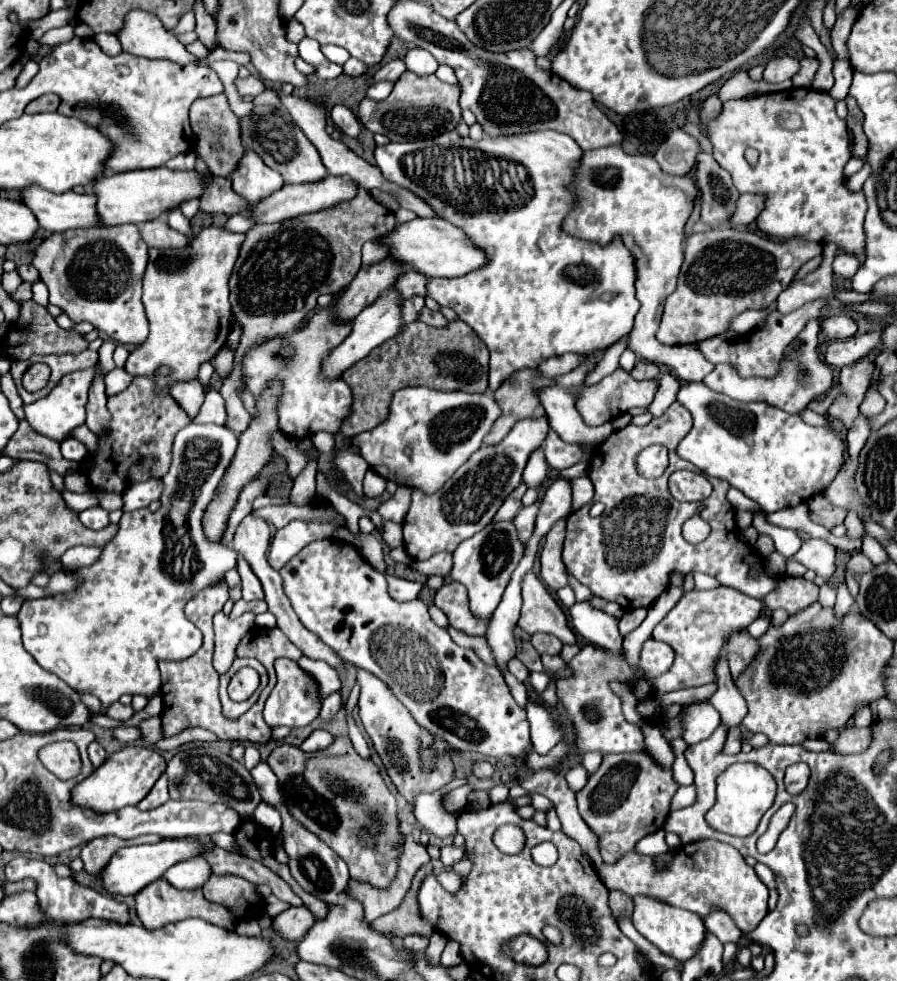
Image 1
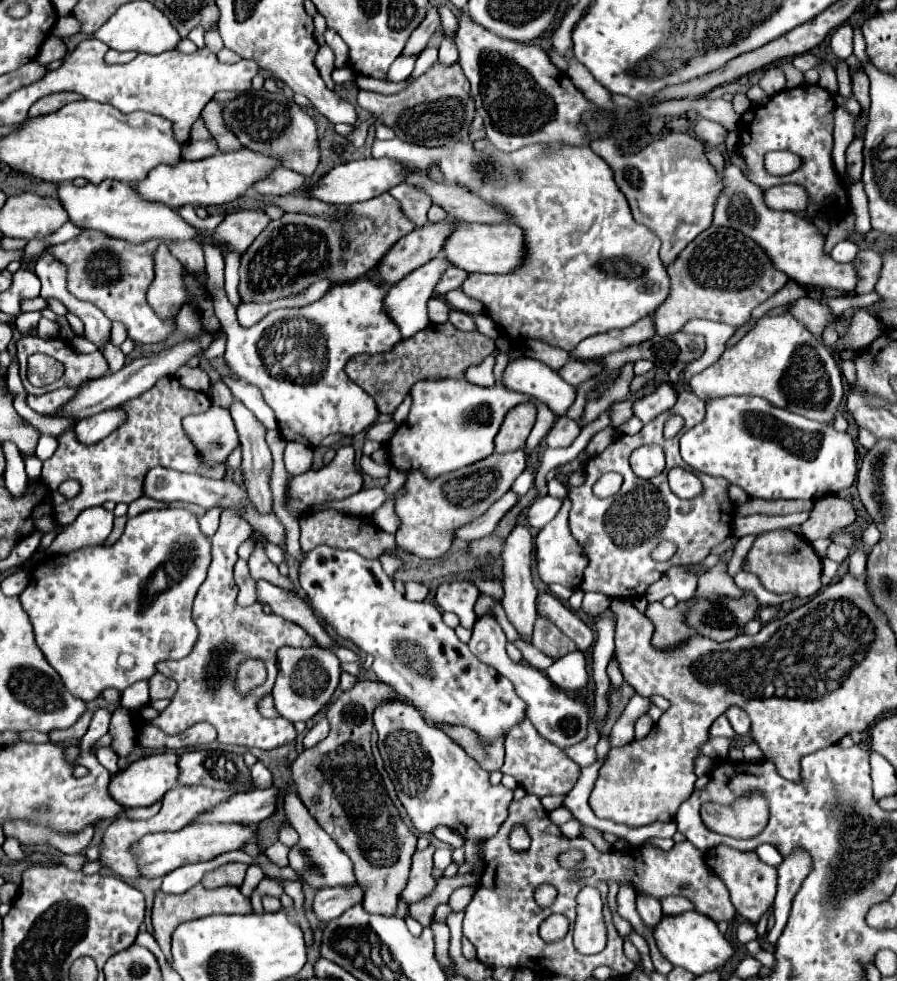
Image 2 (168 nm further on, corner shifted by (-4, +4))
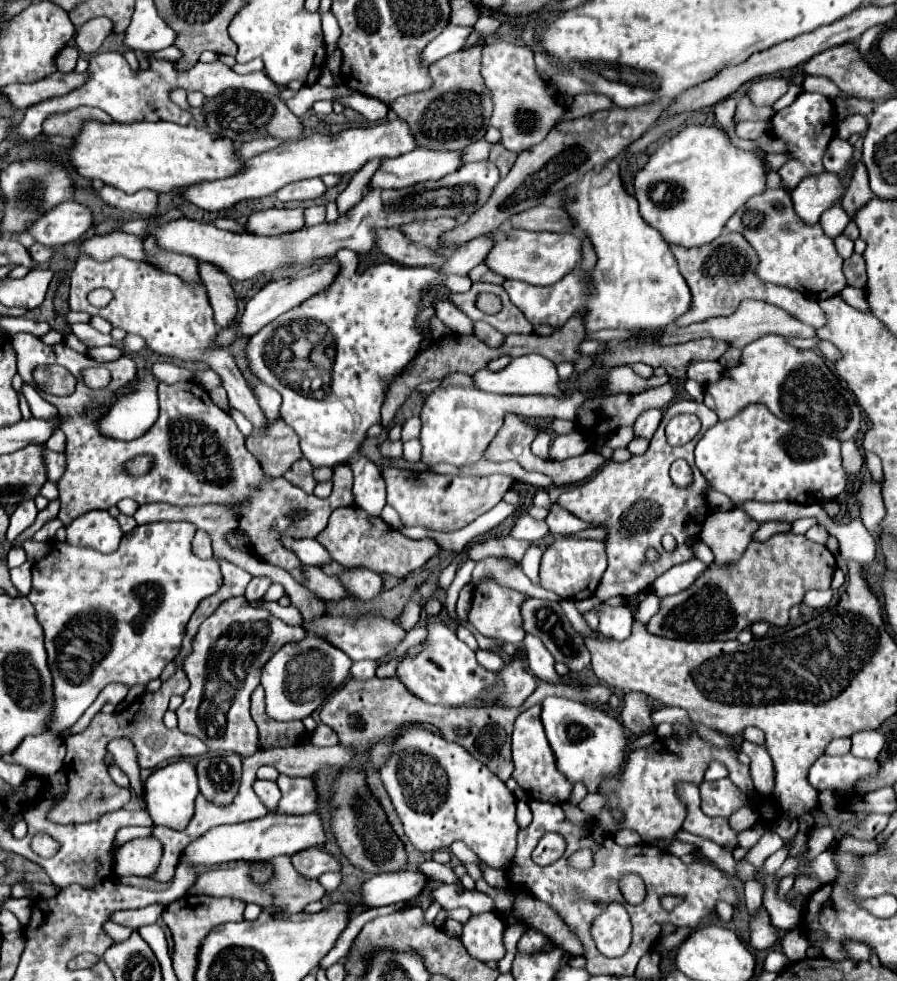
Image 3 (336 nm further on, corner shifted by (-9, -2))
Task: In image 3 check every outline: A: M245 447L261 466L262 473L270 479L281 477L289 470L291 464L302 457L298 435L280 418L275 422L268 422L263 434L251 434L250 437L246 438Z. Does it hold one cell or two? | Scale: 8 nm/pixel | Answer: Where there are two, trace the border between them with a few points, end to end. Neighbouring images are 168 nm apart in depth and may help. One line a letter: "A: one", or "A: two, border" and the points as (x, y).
A: one

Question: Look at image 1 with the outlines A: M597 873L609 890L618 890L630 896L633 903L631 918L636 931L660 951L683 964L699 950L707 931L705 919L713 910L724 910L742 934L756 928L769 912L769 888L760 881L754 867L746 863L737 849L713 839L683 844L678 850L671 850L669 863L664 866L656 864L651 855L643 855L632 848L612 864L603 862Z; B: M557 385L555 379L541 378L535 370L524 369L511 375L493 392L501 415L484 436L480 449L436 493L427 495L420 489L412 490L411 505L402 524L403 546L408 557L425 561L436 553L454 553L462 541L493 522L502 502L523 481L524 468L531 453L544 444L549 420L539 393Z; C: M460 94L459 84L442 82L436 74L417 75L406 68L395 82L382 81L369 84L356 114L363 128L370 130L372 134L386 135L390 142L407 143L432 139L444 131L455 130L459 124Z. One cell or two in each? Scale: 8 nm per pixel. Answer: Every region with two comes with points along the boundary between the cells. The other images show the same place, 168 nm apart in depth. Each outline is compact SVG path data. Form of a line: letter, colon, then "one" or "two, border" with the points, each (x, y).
A: two, border (631, 898), (637, 893), (646, 894), (695, 912), (704, 920)
B: two, border (545, 414), (538, 417), (520, 418), (498, 442), (490, 445), (483, 444)
C: two, border (393, 82), (386, 98), (381, 100), (364, 98)

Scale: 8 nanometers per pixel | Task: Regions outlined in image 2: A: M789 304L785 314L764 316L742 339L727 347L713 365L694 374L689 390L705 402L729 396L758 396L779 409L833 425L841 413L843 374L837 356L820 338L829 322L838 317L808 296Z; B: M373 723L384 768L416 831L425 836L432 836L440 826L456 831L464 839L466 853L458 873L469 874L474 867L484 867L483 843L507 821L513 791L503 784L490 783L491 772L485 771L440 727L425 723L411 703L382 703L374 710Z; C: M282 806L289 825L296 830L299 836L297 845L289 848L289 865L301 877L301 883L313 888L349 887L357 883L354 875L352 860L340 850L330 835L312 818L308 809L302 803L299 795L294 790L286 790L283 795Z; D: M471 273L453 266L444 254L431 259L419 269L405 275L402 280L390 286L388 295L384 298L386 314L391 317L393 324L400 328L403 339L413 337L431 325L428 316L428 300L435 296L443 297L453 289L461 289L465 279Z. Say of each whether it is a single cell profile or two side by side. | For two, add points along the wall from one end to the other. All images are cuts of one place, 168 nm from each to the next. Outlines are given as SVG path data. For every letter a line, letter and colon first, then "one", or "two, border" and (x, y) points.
A: two, border (785, 314), (790, 313), (794, 315), (819, 339)
B: one
C: one
D: two, border (452, 266), (440, 276), (440, 280), (434, 288), (435, 295)

